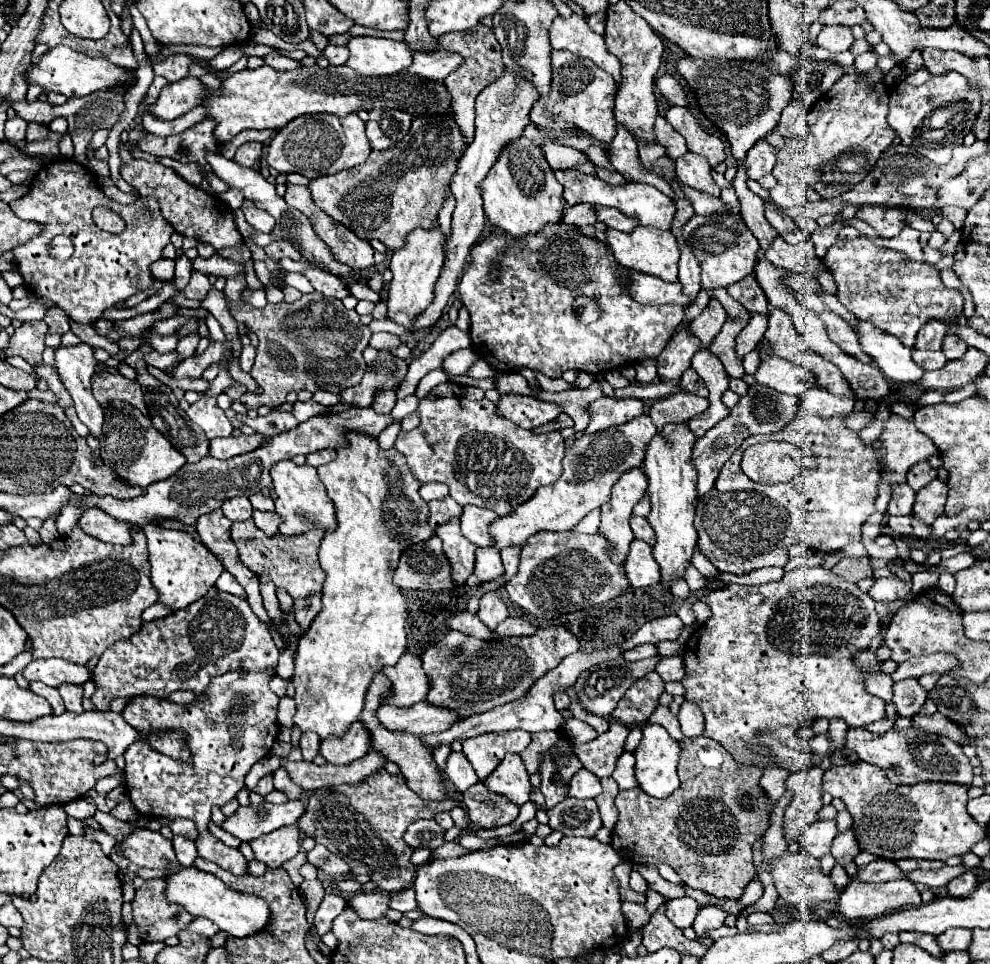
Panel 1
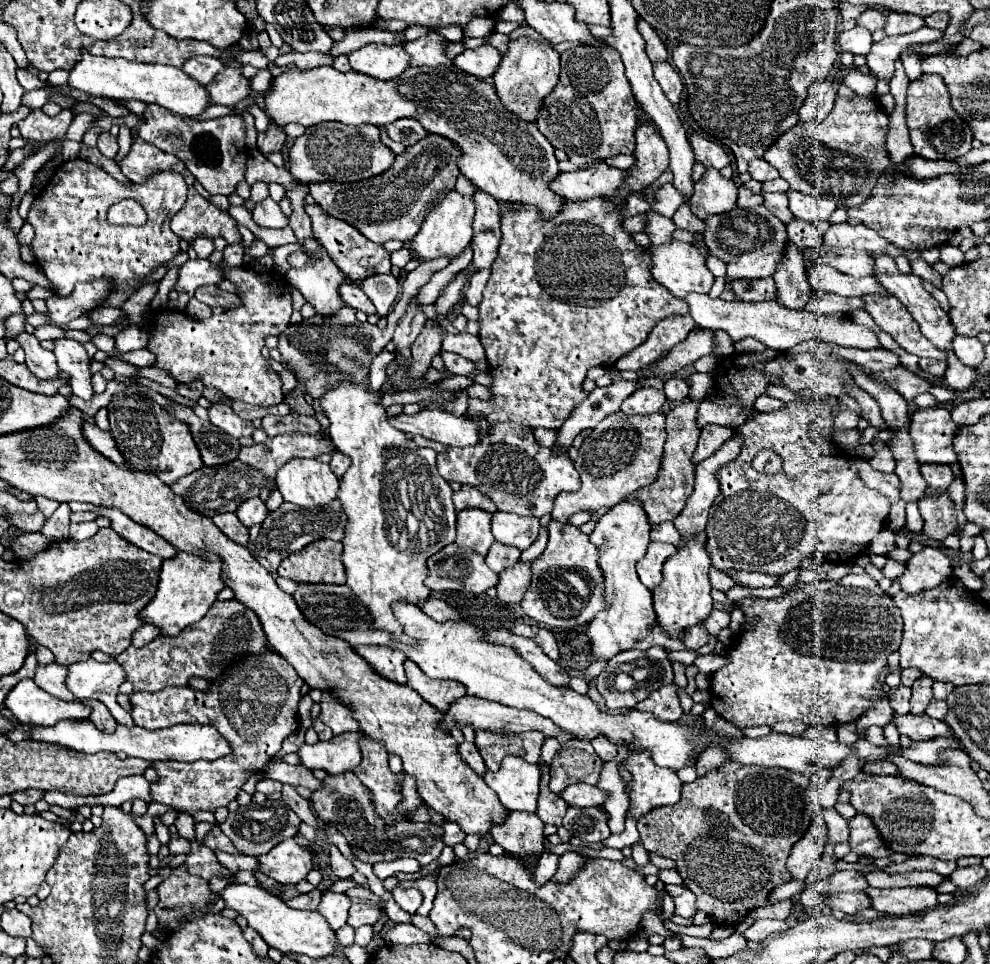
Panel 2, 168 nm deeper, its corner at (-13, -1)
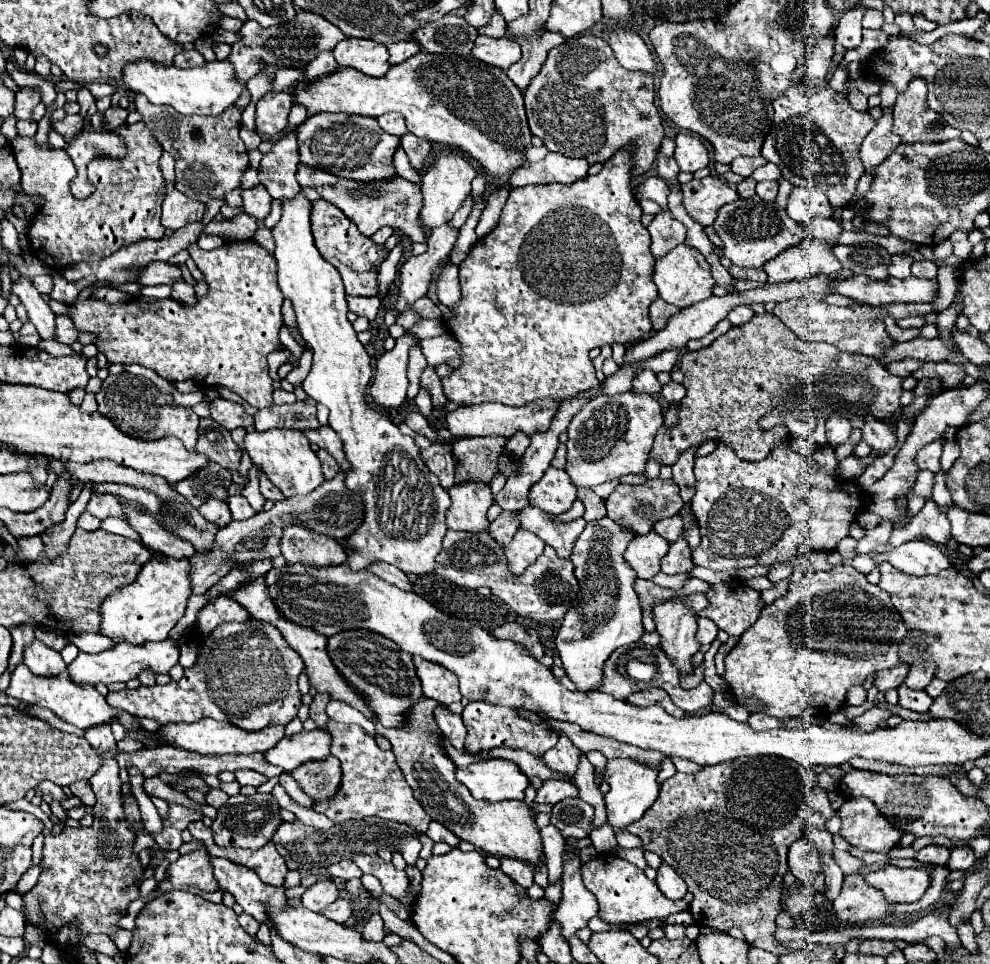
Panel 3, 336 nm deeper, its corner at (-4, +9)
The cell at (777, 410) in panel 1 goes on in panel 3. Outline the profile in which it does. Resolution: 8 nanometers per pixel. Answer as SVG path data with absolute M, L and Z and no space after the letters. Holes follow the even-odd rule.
M685 536L679 538L679 542L673 542L669 548L669 554L661 562L661 572L665 574L683 574L693 568L691 562L691 548L687 546Z

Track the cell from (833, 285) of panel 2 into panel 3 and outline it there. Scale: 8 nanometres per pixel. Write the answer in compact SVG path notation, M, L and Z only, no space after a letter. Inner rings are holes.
M855 276L849 278L847 282L839 282L839 286L835 286L835 292L869 306L917 304L917 302L933 304L939 296L939 286L937 280L921 280L915 276L903 280L897 278L875 280L867 276Z

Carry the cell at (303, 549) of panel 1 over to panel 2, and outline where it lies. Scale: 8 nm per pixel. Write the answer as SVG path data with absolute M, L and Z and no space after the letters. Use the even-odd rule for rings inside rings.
M322 538L292 552L278 566L278 574L302 584L344 584L346 574L340 560L342 544Z

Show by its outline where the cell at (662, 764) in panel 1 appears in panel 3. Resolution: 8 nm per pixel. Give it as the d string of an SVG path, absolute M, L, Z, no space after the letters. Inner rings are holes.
M615 758L615 762L607 762L605 778L611 790L605 794L605 808L607 808L607 822L613 826L617 844L623 848L641 848L641 842L635 834L627 832L627 825L639 820L645 810L655 802L659 796L659 784L655 770L647 770L647 766L639 766L639 762L627 762Z

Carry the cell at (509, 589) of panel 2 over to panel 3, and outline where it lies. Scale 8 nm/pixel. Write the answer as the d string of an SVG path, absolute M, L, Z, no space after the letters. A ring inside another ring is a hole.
M519 528L515 538L505 546L505 558L509 560L509 570L513 574L521 574L531 562L535 562L545 550L545 542L525 530L525 528Z

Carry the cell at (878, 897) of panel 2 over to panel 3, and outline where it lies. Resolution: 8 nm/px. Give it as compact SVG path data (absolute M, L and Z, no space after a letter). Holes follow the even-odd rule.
M885 866L865 878L881 890L889 902L917 902L931 884L931 876L925 868Z

